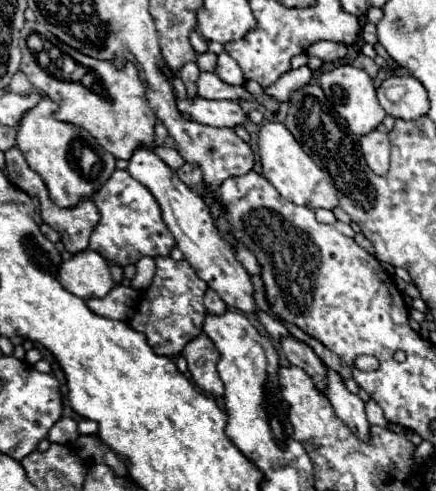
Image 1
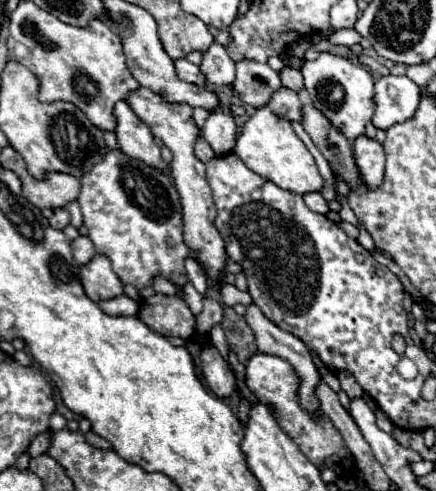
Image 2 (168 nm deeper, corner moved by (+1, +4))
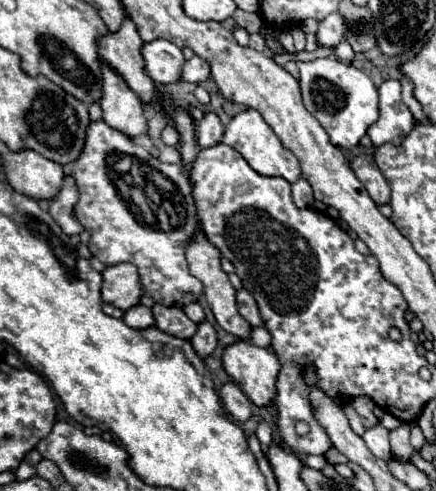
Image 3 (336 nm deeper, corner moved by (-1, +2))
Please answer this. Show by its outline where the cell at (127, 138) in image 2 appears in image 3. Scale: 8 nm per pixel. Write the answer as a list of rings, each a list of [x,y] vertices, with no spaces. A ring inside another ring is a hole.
[[[105,63],[103,69],[103,119],[109,127],[125,133],[125,137],[141,137],[147,133],[147,119],[143,115],[143,105],[137,95],[127,87],[127,83],[111,71]]]

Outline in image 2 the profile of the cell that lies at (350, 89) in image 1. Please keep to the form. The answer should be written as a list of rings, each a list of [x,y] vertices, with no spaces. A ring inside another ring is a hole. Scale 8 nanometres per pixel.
[[[319,53],[315,61],[303,61],[301,75],[305,83],[307,103],[317,107],[331,121],[333,127],[337,127],[351,141],[365,133],[365,125],[371,121],[375,111],[375,89],[369,71],[351,63],[349,59],[331,53]]]

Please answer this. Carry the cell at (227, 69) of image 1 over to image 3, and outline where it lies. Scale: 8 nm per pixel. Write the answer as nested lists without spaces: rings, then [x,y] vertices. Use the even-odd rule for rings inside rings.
[[[193,57],[189,61],[185,61],[185,67],[183,67],[183,79],[185,81],[191,81],[191,83],[203,83],[211,77],[209,73],[209,65],[205,65],[205,59],[201,57]]]

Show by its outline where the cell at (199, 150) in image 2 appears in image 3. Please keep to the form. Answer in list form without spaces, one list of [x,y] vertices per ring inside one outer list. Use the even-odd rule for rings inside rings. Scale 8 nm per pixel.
[[[215,113],[205,115],[199,121],[199,131],[197,131],[197,143],[201,149],[213,147],[221,143],[221,133],[223,133],[223,125],[219,121],[219,117]]]

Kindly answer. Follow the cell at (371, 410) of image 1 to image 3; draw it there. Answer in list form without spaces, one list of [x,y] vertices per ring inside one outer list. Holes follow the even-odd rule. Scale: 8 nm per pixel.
[[[381,423],[375,425],[375,427],[371,427],[371,429],[367,429],[367,431],[363,433],[363,441],[367,443],[369,451],[371,451],[375,457],[379,457],[379,459],[383,459],[383,461],[389,459],[389,455],[391,455],[389,431],[387,431]]]

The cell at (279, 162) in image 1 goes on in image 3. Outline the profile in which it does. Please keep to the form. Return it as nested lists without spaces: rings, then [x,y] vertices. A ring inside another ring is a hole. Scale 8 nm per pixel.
[[[247,109],[247,111],[233,117],[233,121],[225,129],[223,143],[233,147],[235,151],[239,151],[243,155],[243,159],[261,175],[283,177],[289,183],[295,183],[301,177],[301,167],[297,165],[297,157],[281,145],[279,137],[273,133],[273,129],[263,121],[261,113],[255,109]]]

